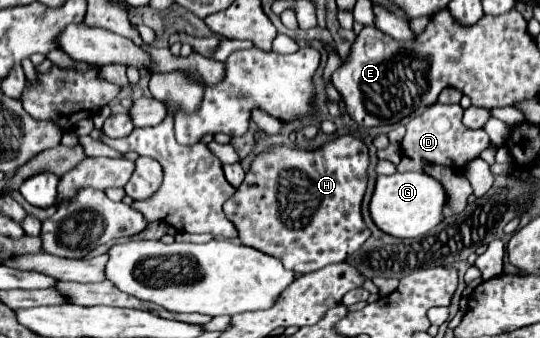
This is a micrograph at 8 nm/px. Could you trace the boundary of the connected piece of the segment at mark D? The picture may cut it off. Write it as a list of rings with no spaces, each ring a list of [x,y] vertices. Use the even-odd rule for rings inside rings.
[[[432,104],[426,112],[420,112],[406,124],[406,136],[402,140],[402,160],[398,172],[416,170],[422,172],[424,164],[442,164],[450,168],[462,168],[472,158],[478,158],[480,152],[488,146],[490,138],[484,130],[470,130],[462,122],[460,104]]]

